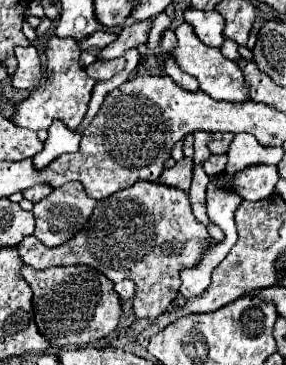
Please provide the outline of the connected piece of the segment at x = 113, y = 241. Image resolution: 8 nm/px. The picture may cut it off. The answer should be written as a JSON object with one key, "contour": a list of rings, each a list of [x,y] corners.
{"contour":[[[140,181],[108,199],[98,201],[88,225],[72,241],[56,249],[46,247],[34,235],[16,249],[26,265],[48,269],[58,265],[90,265],[108,275],[112,283],[130,279],[136,285],[132,305],[136,319],[156,319],[176,299],[180,271],[194,267],[206,245],[214,243],[206,227],[196,221],[184,191],[160,183]]]}

